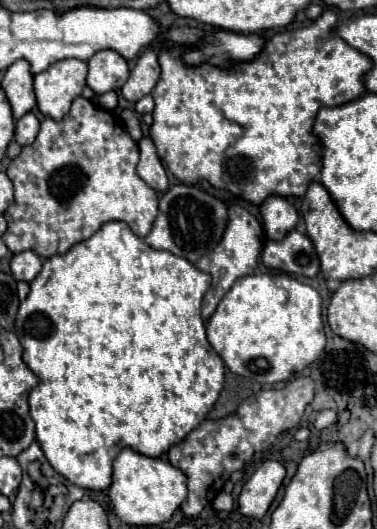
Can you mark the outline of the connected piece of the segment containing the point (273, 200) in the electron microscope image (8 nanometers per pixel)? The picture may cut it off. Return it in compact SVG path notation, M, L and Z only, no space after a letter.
M277 194L267 196L259 206L259 212L263 216L265 234L271 240L283 240L285 234L293 230L299 220L293 204L289 204L283 196L277 196Z

